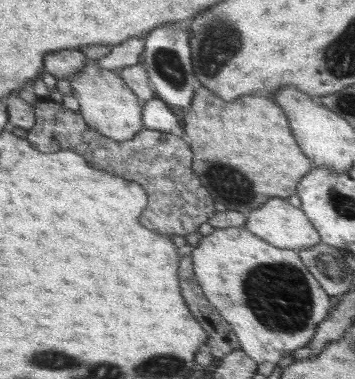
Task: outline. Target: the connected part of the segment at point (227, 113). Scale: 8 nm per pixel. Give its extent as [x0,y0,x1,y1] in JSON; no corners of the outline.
[183,86,314,215]

